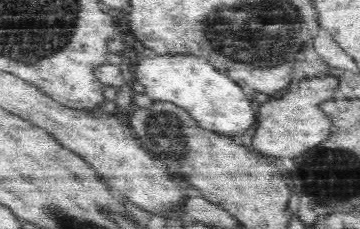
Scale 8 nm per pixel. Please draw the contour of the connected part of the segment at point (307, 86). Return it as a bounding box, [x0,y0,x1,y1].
[253,75,339,158]

